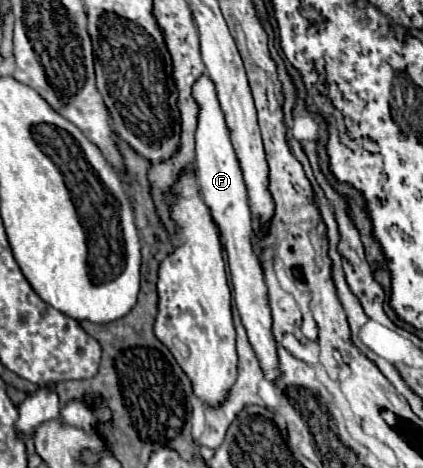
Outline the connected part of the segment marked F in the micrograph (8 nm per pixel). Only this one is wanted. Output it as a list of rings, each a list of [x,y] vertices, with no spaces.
[[[202,73],[192,85],[192,99],[198,105],[198,127],[196,127],[196,167],[200,193],[210,207],[212,219],[224,237],[224,247],[228,251],[228,265],[232,273],[234,301],[242,317],[242,325],[250,337],[256,357],[264,369],[266,379],[278,377],[276,365],[276,343],[270,333],[272,315],[266,301],[266,285],[262,277],[260,263],[252,249],[252,217],[248,207],[246,185],[242,179],[242,169],[238,167],[238,157],[234,155],[234,145],[230,143],[230,127],[226,127],[226,117],[222,107],[218,107],[218,95],[214,91],[214,81]]]

